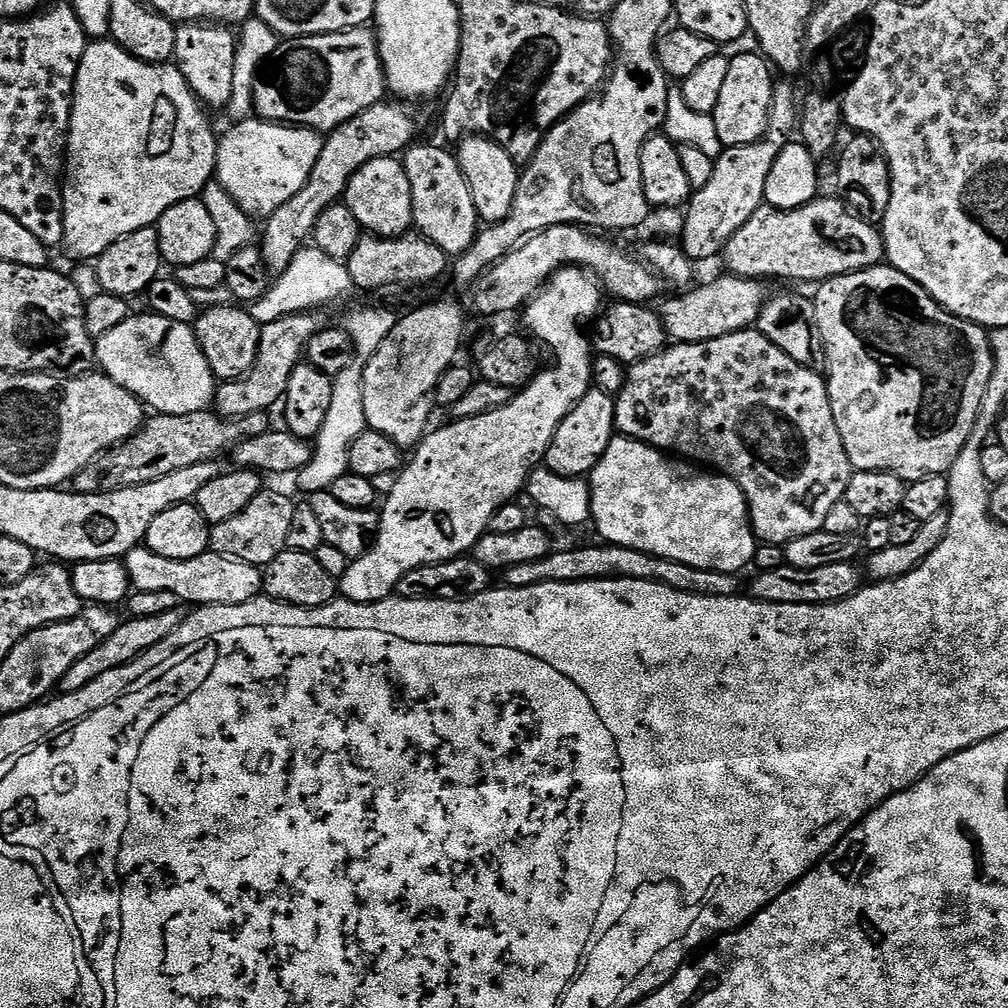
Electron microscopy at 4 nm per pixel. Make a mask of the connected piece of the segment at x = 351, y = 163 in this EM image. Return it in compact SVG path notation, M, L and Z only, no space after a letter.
M381 102L354 114L342 126L327 133L321 146L314 168L310 171L309 180L298 194L274 210L263 221L264 233L258 236L258 247L262 262L273 278L289 275L294 258L316 228L318 218L328 209L328 205L337 203L348 188L350 178L366 162L383 156L396 156L403 153L413 143L412 135L416 132L416 116L409 105L404 102Z

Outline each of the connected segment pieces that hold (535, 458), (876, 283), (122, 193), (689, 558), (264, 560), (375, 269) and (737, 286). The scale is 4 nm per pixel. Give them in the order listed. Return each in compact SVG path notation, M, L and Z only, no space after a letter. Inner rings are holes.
M573 266L554 273L543 289L528 301L522 312L524 324L529 328L527 331L541 345L544 343L552 347L556 361L549 368L541 367L535 378L519 389L506 406L478 414L474 418L452 420L437 432L429 431L416 445L411 453L412 461L403 465L402 471L395 477L396 485L388 492L384 508L382 504L380 533L376 535L376 541L366 554L351 561L346 574L339 577L338 592L343 599L359 604L373 604L389 599L395 593L398 582L402 582L402 578L406 578L410 570L455 560L458 556L471 553L474 545L488 531L490 518L494 518L494 510L498 510L503 504L513 503L519 497L516 496L519 492L521 495L529 476L545 459L556 428L588 393L588 389L593 387L594 348L589 337L580 333L577 321L591 321L601 311L600 296L602 297L602 288L596 277Z
M877 266L867 268L861 272L851 272L845 276L836 276L832 280L825 280L814 293L816 302L816 317L818 330L822 334L822 342L826 346L826 379L830 394L830 410L834 410L834 422L838 426L838 434L842 434L842 446L846 446L848 461L857 472L862 470L878 470L879 472L893 472L905 480L921 480L927 476L943 476L952 463L958 458L962 446L970 438L976 425L976 415L982 406L982 398L986 394L986 386L990 382L990 374L994 370L992 357L992 342L989 333L980 325L963 320L948 312L933 298L914 278L906 278L896 268L891 266Z
M96 38L82 54L82 62L78 66L76 85L72 91L72 117L68 123L68 147L64 166L64 243L63 251L68 251L72 260L95 261L118 238L126 238L126 234L134 234L134 230L153 227L170 206L183 200L190 200L201 195L204 187L213 179L216 171L216 148L218 136L212 133L212 124L208 121L209 113L205 111L196 95L190 90L184 75L175 63L147 64L136 56L131 56L121 44L111 38Z
M616 434L609 442L607 450L602 454L596 467L590 473L590 487L592 490L592 519L591 523L596 524L600 531L601 541L626 546L634 550L649 552L655 556L661 556L674 562L686 562L686 566L698 566L702 570L718 570L719 572L743 573L743 568L753 563L756 558L758 541L756 533L752 530L752 519L748 516L748 499L744 497L744 492L729 476L717 474L712 470L701 470L695 463L685 462L680 458L673 458L665 454L659 448L651 448L648 444L643 444L640 440L634 440L631 436Z
M261 490L254 502L250 502L250 506L242 510L242 514L234 514L234 518L226 518L226 522L211 525L211 551L257 566L274 562L274 558L278 558L278 554L288 548L290 525L296 506L297 501L291 500L284 492Z
M412 230L403 236L361 235L358 246L354 246L354 254L346 262L353 285L364 292L380 292L383 288L412 288L415 284L432 284L444 271L449 271L450 257L442 250L442 246L434 246L419 232Z
M723 275L701 288L689 287L676 294L673 300L659 305L660 321L664 324L669 341L697 344L722 338L731 332L743 332L755 325L766 299L766 291L762 286L764 284L760 280L747 280L744 276Z

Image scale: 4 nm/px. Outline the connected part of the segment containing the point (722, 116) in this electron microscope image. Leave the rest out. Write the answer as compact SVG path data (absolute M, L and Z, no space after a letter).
M756 50L740 52L729 59L722 95L718 97L718 106L714 106L710 113L714 118L714 130L718 130L718 138L724 148L753 144L768 131L772 95L776 89L772 72L774 73L773 65Z

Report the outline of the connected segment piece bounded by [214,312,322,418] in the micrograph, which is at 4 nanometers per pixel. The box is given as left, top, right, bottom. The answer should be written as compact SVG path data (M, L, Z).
M295 312L263 325L260 329L260 353L256 356L256 365L239 380L230 380L217 387L215 411L225 418L231 418L271 409L271 404L279 405L290 382L290 374L301 363L304 347L322 327L322 321L316 316L319 315L312 312Z

